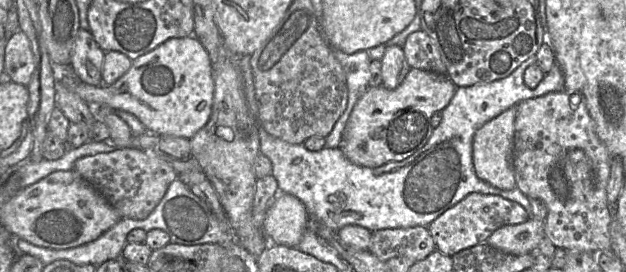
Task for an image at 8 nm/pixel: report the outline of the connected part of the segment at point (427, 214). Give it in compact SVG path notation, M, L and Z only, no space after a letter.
M536 55L525 60L509 76L486 84L457 87L450 103L442 110L441 123L432 130L427 143L416 153L402 161L388 162L376 168L359 166L351 162L341 148L324 147L319 151L310 151L303 144L291 144L268 134L262 126L258 127L260 154L272 162L272 174L282 192L294 195L306 207L310 216L310 226L322 224L337 233L346 225L358 225L371 232L392 228L428 227L446 210L456 205L471 193L496 195L522 206L533 218L529 198L518 188L502 190L477 177L472 160L472 143L475 132L486 122L518 103L551 92L564 90L563 72L557 64L545 74L537 87L531 89L524 83L525 70L537 63Z

